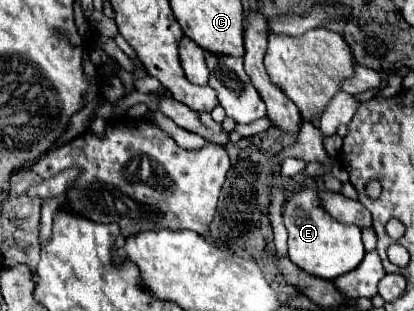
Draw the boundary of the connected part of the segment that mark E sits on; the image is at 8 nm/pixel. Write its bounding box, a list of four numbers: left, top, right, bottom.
[282,188,364,280]

